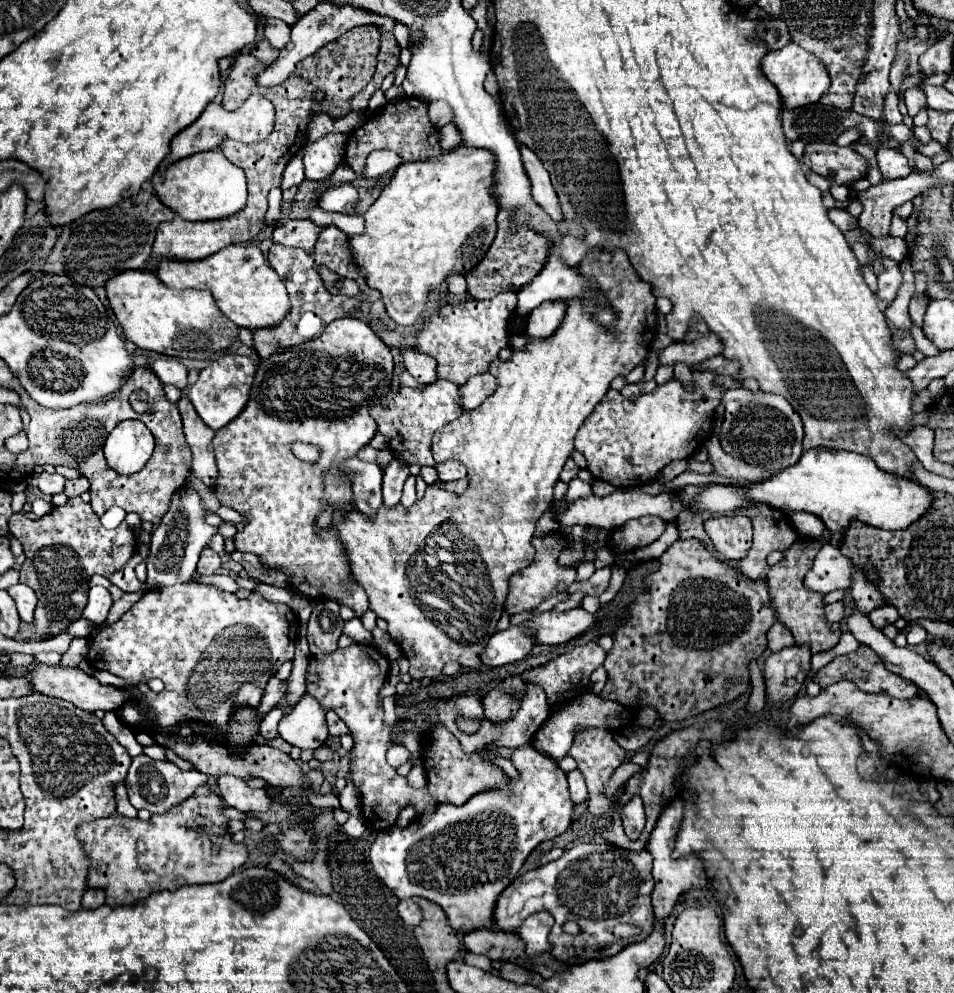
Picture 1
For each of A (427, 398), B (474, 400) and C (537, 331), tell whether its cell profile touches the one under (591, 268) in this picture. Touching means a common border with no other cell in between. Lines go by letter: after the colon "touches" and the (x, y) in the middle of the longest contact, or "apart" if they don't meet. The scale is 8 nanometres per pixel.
A: touches (447, 460)
B: touches (488, 395)
C: touches (556, 329)

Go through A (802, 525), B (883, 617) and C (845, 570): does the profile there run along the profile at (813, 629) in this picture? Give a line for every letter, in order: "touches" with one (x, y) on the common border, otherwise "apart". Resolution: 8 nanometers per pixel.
A: touches (809, 535)
B: apart
C: touches (808, 571)

